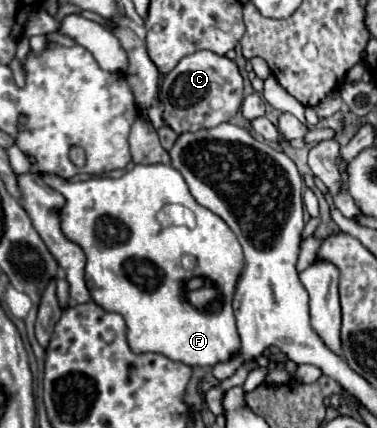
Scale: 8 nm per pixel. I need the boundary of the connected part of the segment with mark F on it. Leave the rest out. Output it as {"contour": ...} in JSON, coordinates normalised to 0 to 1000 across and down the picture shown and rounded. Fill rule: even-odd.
{"contour":[[[440,383],[353,388],[350,395],[247,409],[228,425],[159,421],[149,444],[175,463],[175,481],[159,495],[164,542],[191,565],[212,570],[228,593],[228,668],[244,701],[276,724],[329,738],[340,762],[340,804],[361,827],[419,822],[462,846],[531,860],[605,846],[637,827],[637,785],[626,776],[615,692],[647,617],[642,579],[599,519],[509,463],[483,407],[467,393]],[[440,472],[504,486],[520,505],[520,537],[472,528],[472,556],[424,551],[430,528],[414,514],[414,495]],[[276,505],[345,519],[345,561],[334,570],[286,575],[260,551],[255,523]],[[334,603],[393,603],[408,612],[440,640],[430,664],[408,678],[382,678],[350,664],[324,631]],[[515,645],[562,659],[573,696],[589,701],[584,724],[525,724],[493,701],[488,668]]]}

